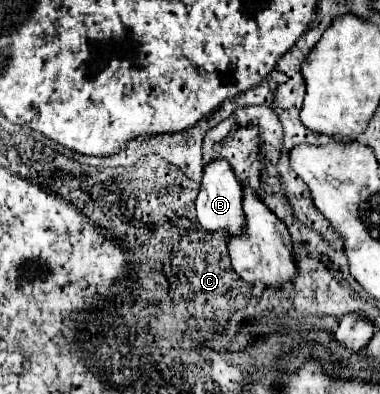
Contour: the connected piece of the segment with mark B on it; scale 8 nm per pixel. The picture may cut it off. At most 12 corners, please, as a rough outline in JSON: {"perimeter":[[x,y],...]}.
{"perimeter":[[225,158],[203,166],[197,220],[231,236],[245,228],[241,184]]}

